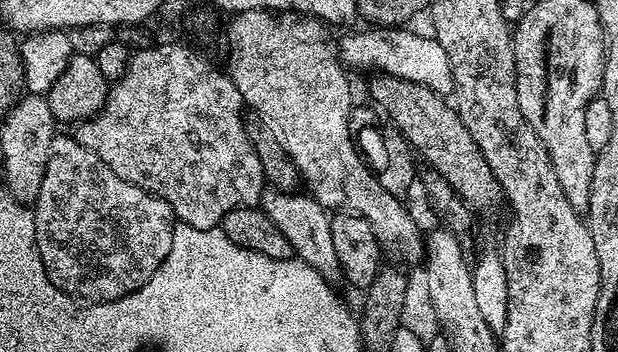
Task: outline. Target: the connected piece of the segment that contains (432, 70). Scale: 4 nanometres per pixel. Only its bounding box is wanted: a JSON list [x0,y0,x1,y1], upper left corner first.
[337,26,455,98]

